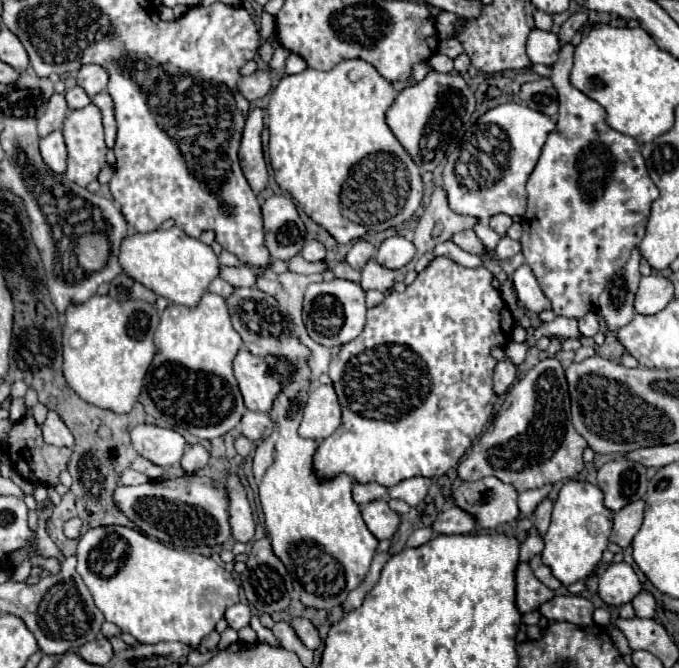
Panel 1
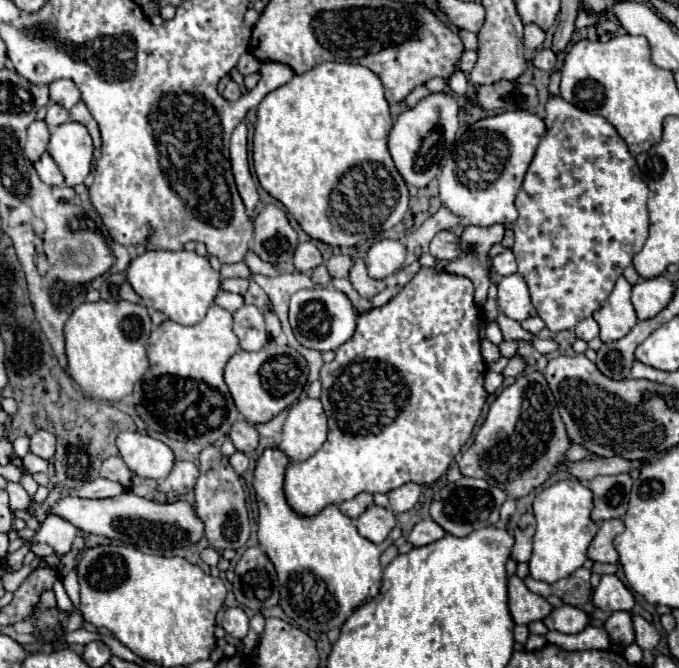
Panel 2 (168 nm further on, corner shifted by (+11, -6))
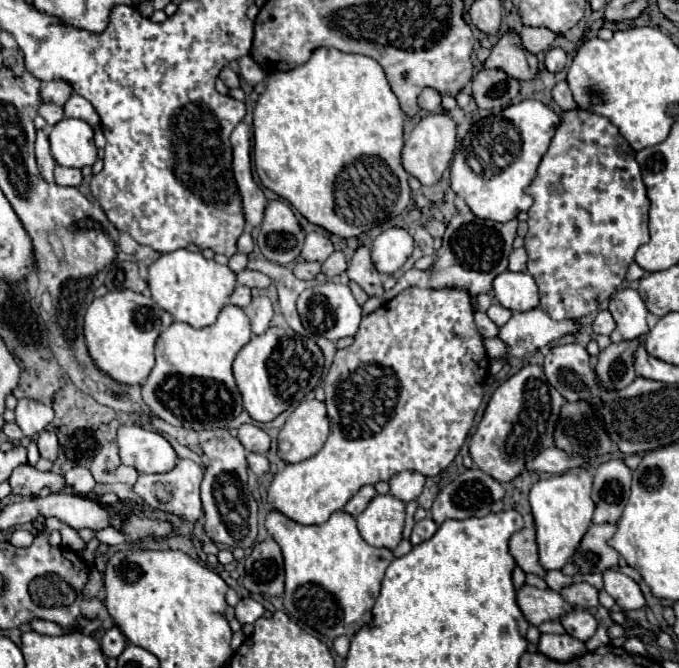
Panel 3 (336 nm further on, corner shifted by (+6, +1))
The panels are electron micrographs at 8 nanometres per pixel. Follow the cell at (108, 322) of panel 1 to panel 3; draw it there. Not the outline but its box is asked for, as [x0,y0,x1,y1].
[83,289,163,385]

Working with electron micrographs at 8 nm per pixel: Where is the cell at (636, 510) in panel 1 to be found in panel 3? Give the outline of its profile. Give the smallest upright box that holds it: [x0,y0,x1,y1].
[573,523,619,573]

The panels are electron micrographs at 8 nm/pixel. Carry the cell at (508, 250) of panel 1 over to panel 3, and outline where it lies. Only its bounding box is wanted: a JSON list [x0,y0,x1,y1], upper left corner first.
[509,247,527,271]

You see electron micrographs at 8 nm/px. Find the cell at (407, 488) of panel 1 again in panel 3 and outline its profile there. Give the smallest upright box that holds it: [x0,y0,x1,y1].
[389,471,425,503]

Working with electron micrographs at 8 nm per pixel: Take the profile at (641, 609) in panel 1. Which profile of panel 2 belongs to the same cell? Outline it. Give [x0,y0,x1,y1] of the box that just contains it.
[634,616,660,650]

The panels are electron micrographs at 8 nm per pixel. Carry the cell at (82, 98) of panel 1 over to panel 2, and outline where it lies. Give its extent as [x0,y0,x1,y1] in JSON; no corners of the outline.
[44,104,68,126]

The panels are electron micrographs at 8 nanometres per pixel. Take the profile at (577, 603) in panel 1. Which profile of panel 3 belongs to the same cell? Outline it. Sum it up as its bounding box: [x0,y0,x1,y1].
[559,609,597,641]

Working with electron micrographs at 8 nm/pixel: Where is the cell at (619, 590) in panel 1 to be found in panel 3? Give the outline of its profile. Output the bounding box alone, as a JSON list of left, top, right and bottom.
[603,569,645,611]

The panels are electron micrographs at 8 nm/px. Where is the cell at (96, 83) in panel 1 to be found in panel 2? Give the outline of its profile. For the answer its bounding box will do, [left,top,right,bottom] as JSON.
[48,80,80,110]

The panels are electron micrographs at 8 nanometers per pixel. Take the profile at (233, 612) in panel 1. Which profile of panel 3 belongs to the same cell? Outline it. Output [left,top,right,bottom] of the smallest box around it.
[235,599,263,625]

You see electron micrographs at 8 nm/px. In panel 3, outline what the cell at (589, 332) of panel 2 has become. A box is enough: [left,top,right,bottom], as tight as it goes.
[593,311,615,335]

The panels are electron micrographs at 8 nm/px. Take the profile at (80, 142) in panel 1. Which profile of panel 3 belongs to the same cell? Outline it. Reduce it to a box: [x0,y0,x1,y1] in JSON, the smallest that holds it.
[49,119,97,167]

